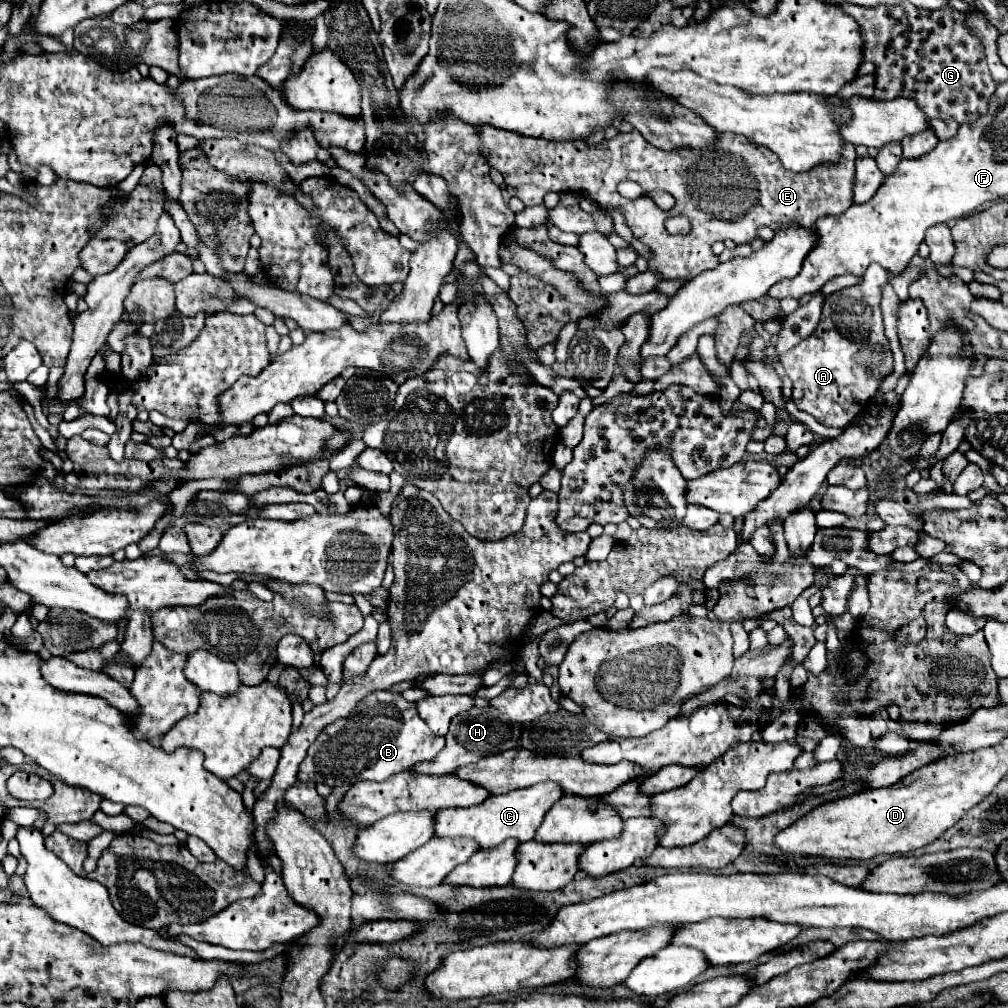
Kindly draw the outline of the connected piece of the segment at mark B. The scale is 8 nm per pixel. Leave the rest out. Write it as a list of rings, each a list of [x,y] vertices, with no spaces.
[[[374,691],[362,699],[346,717],[330,723],[310,745],[308,757],[302,761],[298,781],[316,781],[330,787],[356,783],[360,779],[386,781],[394,773],[430,761],[444,749],[444,737],[438,737],[418,717],[416,703],[408,703],[398,693]]]

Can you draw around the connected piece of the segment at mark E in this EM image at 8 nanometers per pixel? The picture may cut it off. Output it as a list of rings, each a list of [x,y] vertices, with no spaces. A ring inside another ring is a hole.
[[[482,127],[480,131],[482,137],[482,155],[490,163],[490,167],[498,169],[504,175],[504,183],[512,185],[518,189],[516,197],[524,201],[526,207],[540,205],[544,195],[548,191],[572,191],[572,193],[582,193],[596,201],[600,207],[608,205],[618,205],[624,209],[626,223],[632,229],[634,237],[642,241],[650,249],[650,259],[648,259],[648,269],[660,275],[664,281],[676,281],[676,279],[692,279],[694,275],[702,271],[714,269],[718,266],[719,259],[712,251],[712,243],[732,239],[736,245],[740,243],[750,243],[758,237],[760,227],[770,227],[774,231],[786,229],[792,223],[798,223],[800,227],[810,229],[818,217],[826,215],[840,215],[852,205],[852,185],[854,185],[854,161],[856,161],[856,151],[854,145],[846,143],[842,149],[842,159],[836,165],[824,165],[816,167],[814,171],[806,171],[802,175],[794,175],[794,171],[786,171],[782,163],[778,163],[778,157],[766,149],[758,147],[756,143],[750,143],[750,139],[742,135],[730,135],[724,133],[720,135],[716,147],[696,151],[696,149],[680,149],[680,151],[658,151],[658,147],[646,143],[638,131],[632,133],[618,133],[610,141],[602,141],[598,145],[588,147],[582,139],[576,141],[566,141],[566,143],[554,143],[548,139],[526,139],[524,135],[514,135],[512,131],[498,131],[494,127]],[[620,181],[636,181],[644,193],[638,199],[626,199],[618,193],[618,183]],[[660,189],[668,191],[674,199],[676,205],[670,211],[662,211],[654,199],[648,195],[650,191]],[[684,215],[688,217],[692,231],[690,235],[670,235],[664,227],[666,217],[676,217]]]

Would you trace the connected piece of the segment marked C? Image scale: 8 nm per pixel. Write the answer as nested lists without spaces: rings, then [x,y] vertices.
[[[538,783],[538,785],[540,791],[534,787],[526,787],[510,791],[506,795],[492,795],[480,805],[468,809],[438,811],[434,819],[434,837],[468,837],[474,839],[480,849],[498,847],[502,841],[510,837],[518,841],[530,841],[534,839],[534,833],[542,823],[546,811],[562,797],[562,787],[558,787],[556,783]]]

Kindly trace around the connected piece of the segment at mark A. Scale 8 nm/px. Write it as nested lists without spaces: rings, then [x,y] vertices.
[[[878,263],[870,265],[858,285],[840,289],[824,299],[816,331],[780,357],[794,385],[792,399],[796,407],[826,427],[848,425],[854,419],[854,411],[866,409],[880,381],[892,372],[892,351],[884,335],[880,309],[882,285],[886,283],[888,271]]]

